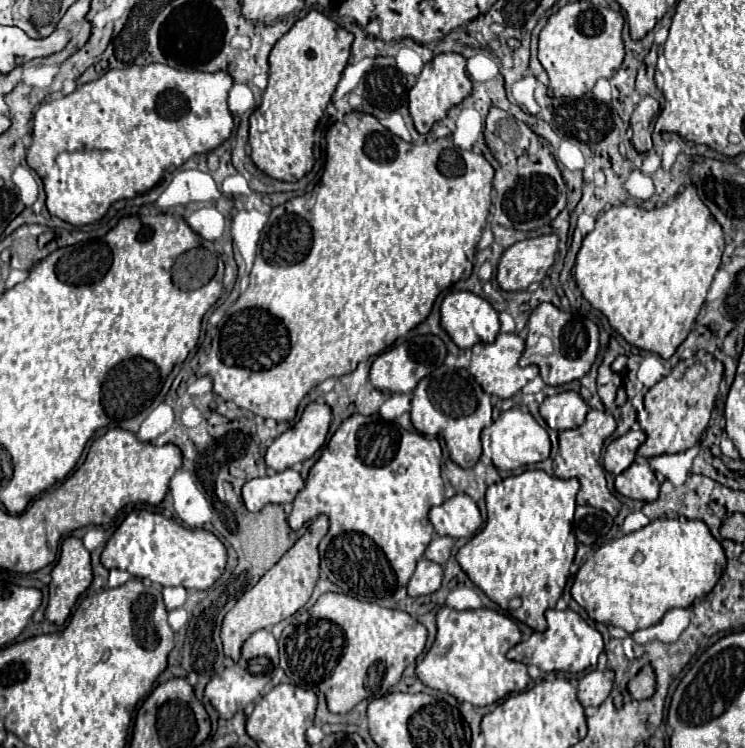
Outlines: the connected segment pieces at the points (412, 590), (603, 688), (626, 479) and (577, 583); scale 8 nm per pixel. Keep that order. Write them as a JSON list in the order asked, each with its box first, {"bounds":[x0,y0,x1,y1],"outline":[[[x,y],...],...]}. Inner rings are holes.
[{"bounds":[407,558,443,596],"outline":[[[421,558],[417,562],[417,570],[407,586],[407,592],[409,592],[409,596],[433,594],[435,590],[441,588],[441,578],[443,578],[443,568],[437,562],[429,562],[427,558]]]},{"bounds":[579,670,613,706],"outline":[[[593,670],[587,672],[581,680],[579,680],[579,702],[583,706],[599,706],[611,692],[613,686],[613,670]]]},{"bounds":[615,464,659,502],"outline":[[[633,464],[615,478],[615,490],[627,498],[653,502],[659,496],[659,480],[649,464]]]},{"bounds":[571,518,727,634],"outline":[[[657,518],[645,528],[615,538],[601,546],[577,572],[571,588],[571,596],[585,608],[591,620],[619,626],[627,634],[657,624],[671,608],[689,608],[697,598],[709,594],[727,566],[721,544],[711,536],[709,528],[701,520],[687,518]]]}]

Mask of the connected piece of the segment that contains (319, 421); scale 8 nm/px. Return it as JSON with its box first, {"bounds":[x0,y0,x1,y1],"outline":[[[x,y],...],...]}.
{"bounds":[265,402,331,470],"outline":[[[311,402],[301,420],[289,428],[285,434],[275,438],[267,448],[265,462],[273,470],[287,470],[297,462],[311,458],[323,444],[329,434],[331,408],[325,402]]]}

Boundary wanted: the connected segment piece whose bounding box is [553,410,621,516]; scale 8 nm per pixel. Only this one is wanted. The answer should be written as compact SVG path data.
M589 410L587 422L575 430L559 432L559 452L553 458L554 473L561 479L577 478L581 484L581 490L577 494L579 506L593 506L599 510L605 510L611 516L617 516L621 510L621 502L607 490L605 484L605 470L601 466L601 450L603 442L615 432L615 418L609 412Z

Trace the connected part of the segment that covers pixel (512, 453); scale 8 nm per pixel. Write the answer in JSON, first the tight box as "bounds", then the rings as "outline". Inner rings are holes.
{"bounds":[479,408,551,470],"outline":[[[511,408],[507,412],[501,412],[501,416],[489,426],[491,440],[483,440],[482,455],[479,461],[483,464],[493,464],[499,470],[515,470],[527,464],[543,462],[549,458],[551,442],[545,428],[537,424],[537,420],[527,412],[527,408]]]}

